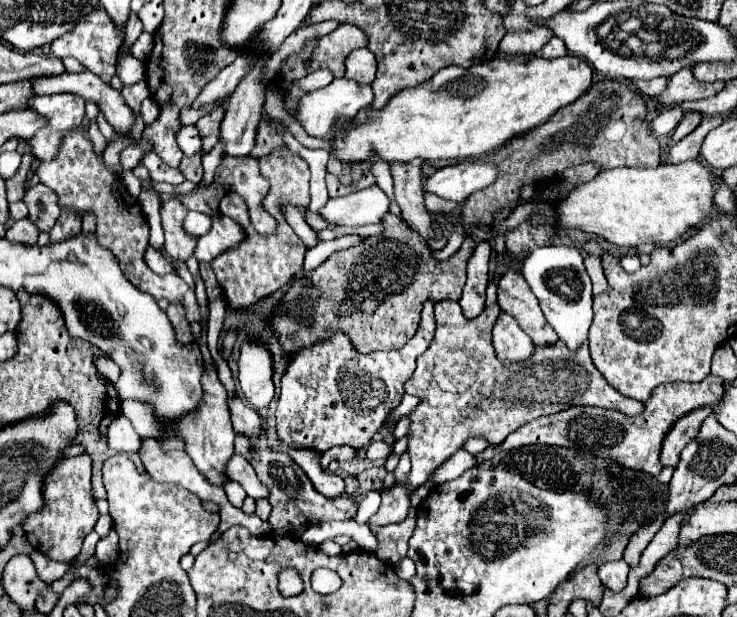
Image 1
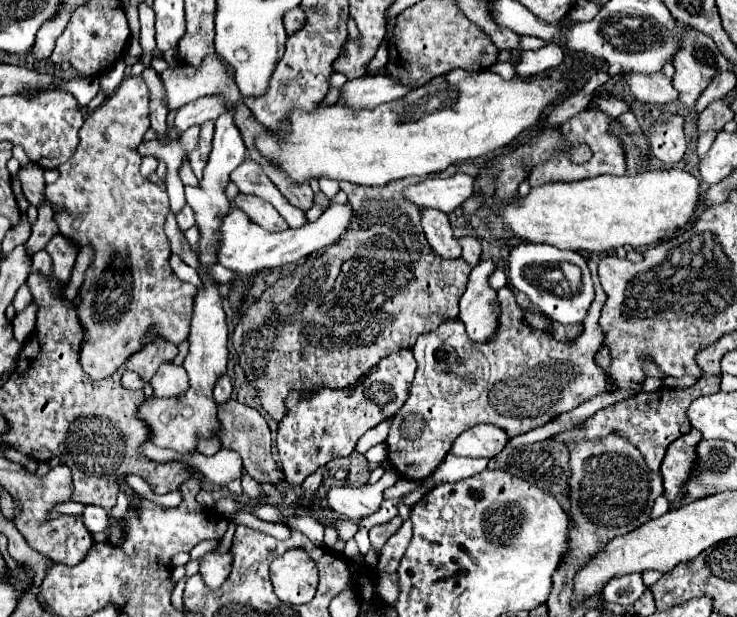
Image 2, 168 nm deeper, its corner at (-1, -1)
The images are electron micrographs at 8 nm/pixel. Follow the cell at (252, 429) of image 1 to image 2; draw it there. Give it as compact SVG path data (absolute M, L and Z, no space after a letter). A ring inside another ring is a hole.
M222 376L218 382L216 382L216 388L214 388L214 400L224 406L226 402L232 400L232 382L228 376Z

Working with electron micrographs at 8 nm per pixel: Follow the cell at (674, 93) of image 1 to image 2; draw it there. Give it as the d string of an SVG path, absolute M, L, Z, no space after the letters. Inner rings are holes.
M666 64L658 74L626 74L626 76L636 100L644 104L664 106L680 100L680 94L676 94L676 88L672 86L672 74L674 66Z

